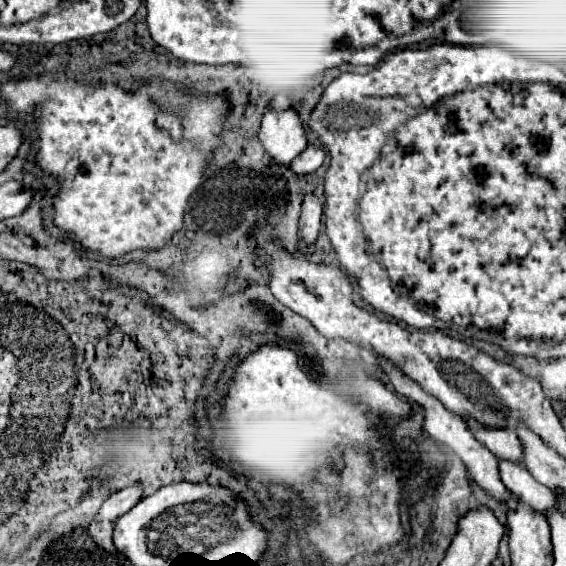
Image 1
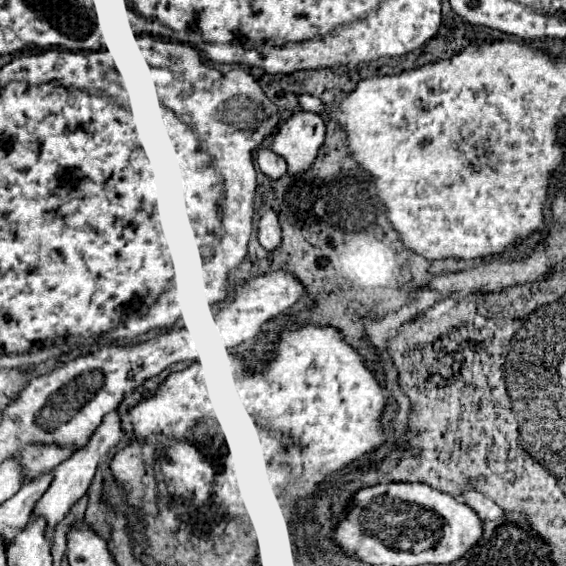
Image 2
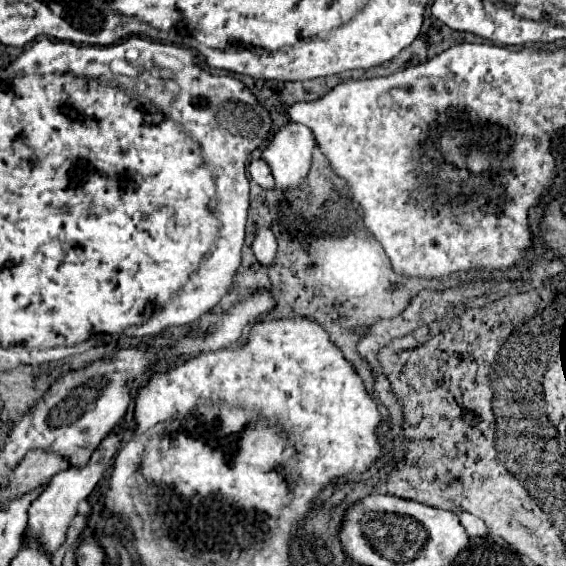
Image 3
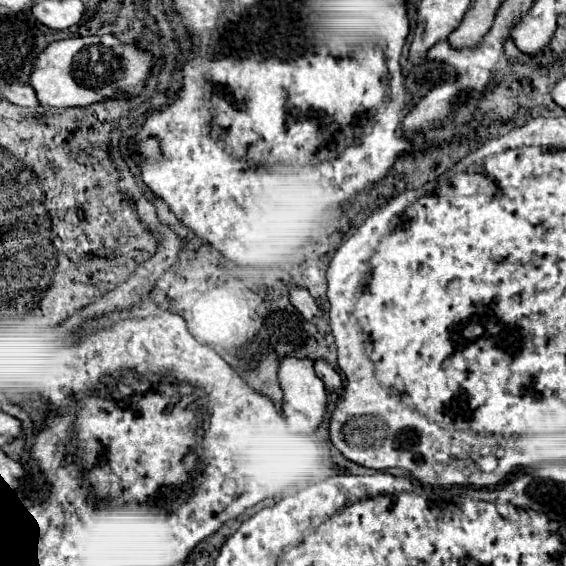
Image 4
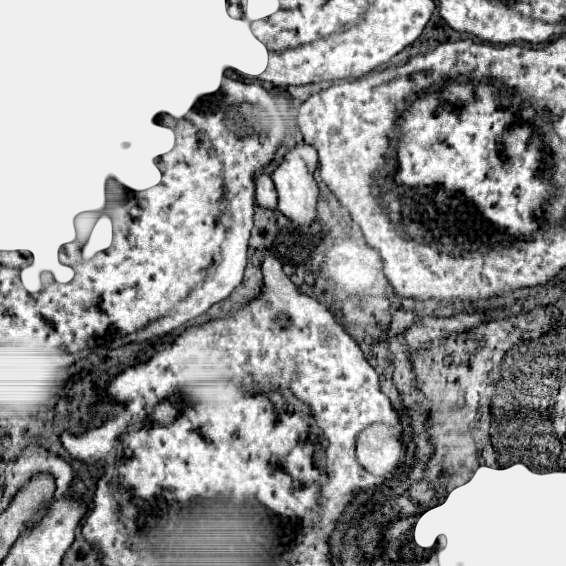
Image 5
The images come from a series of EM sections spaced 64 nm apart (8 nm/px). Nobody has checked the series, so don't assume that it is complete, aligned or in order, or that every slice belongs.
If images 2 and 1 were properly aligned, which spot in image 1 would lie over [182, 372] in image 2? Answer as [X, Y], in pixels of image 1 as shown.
[371, 368]

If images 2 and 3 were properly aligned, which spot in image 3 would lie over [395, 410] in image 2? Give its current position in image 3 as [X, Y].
[374, 417]

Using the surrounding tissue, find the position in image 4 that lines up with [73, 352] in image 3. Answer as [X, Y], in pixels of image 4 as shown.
[468, 162]

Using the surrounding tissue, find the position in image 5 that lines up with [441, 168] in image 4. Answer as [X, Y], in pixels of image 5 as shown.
[100, 353]

